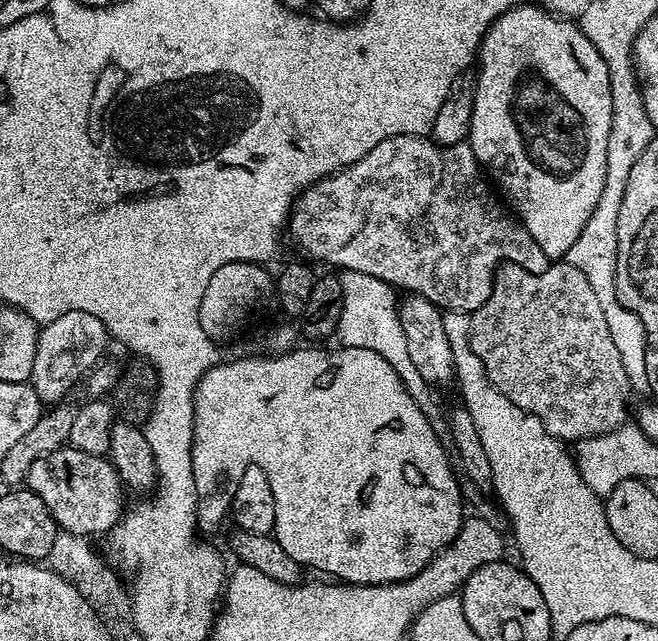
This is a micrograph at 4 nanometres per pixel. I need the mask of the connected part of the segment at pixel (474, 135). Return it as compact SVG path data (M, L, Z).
M520 2L516 7L506 10L488 27L488 32L480 41L479 64L480 73L475 73L474 76L473 117L470 118L466 143L474 150L481 169L493 181L496 179L500 183L501 190L508 195L507 203L514 209L515 215L530 234L530 238L534 238L534 242L542 246L542 250L549 258L567 257L570 246L574 246L574 242L578 242L578 234L582 234L582 226L586 226L590 214L594 214L594 206L598 206L598 198L602 198L602 186L606 182L606 146L610 142L610 126L612 125L610 74L606 70L606 62L602 62L602 54L594 50L594 42L590 42L590 38L582 34L579 23L551 13L547 8L541 8L539 3Z

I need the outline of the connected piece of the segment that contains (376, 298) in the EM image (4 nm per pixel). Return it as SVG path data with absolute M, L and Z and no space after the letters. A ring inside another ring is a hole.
M361 272L339 273L344 295L342 318L336 327L338 340L343 347L374 350L374 354L382 354L390 366L400 375L400 379L409 386L424 384L422 374L418 374L418 366L410 362L410 353L406 350L406 334L402 330L400 310L398 307L398 292L385 280L374 278Z

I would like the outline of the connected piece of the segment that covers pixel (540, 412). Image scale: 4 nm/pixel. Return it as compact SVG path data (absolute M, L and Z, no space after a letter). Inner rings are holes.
M552 262L549 263L546 270L542 270L542 274L530 274L530 270L522 270L522 266L517 264L502 264L496 271L496 279L492 282L490 298L486 298L486 302L482 302L482 306L476 312L471 313L471 317L468 341L474 354L482 358L484 369L492 385L502 394L506 394L506 398L510 398L514 406L538 418L538 422L542 422L544 429L557 440L579 442L591 436L601 436L619 428L629 419L628 392L630 393L630 385L626 370L622 370L622 358L618 358L618 346L614 346L614 338L610 338L610 316L609 313L602 310L602 305L598 303L598 298L594 295L590 282L586 282L586 274L582 274L582 270L570 266L567 262Z

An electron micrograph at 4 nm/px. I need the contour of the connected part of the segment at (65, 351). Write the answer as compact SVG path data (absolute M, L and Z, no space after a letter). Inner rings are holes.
M70 310L62 318L43 325L34 354L34 370L30 381L38 394L41 405L55 406L65 399L64 396L76 383L83 381L97 364L101 363L104 347L110 344L110 337L102 318L86 314L82 310Z

